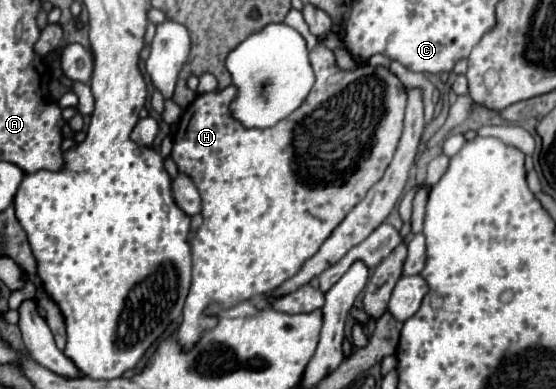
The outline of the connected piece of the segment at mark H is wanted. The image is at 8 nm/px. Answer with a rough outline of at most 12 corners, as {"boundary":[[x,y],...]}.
{"boundary":[[310,51],[292,115],[246,129],[198,95],[196,183],[178,341],[270,293],[382,179],[406,87]]}

